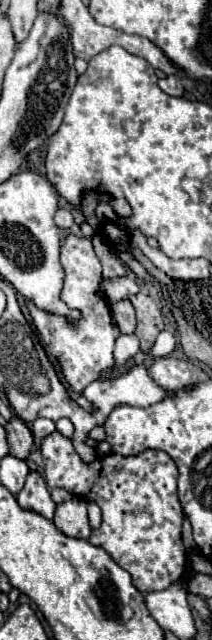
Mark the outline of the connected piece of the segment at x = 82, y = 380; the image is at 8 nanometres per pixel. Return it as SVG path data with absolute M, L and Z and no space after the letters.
M75 234L65 238L65 244L61 246L61 264L65 268L65 286L63 286L63 294L61 298L71 306L71 308L79 308L81 310L81 322L77 326L71 326L65 318L61 316L53 316L47 314L39 308L35 308L33 304L29 306L29 312L33 316L33 322L37 326L37 330L43 336L43 344L47 348L49 354L53 354L61 368L63 368L63 376L67 380L67 384L75 390L75 392L83 392L87 384L91 384L93 380L97 380L105 370L111 370L115 366L115 358L113 358L113 346L117 336L121 334L119 328L113 324L109 306L105 302L105 298L99 292L99 282L101 282L101 264L93 252L93 244L89 238L79 238Z

